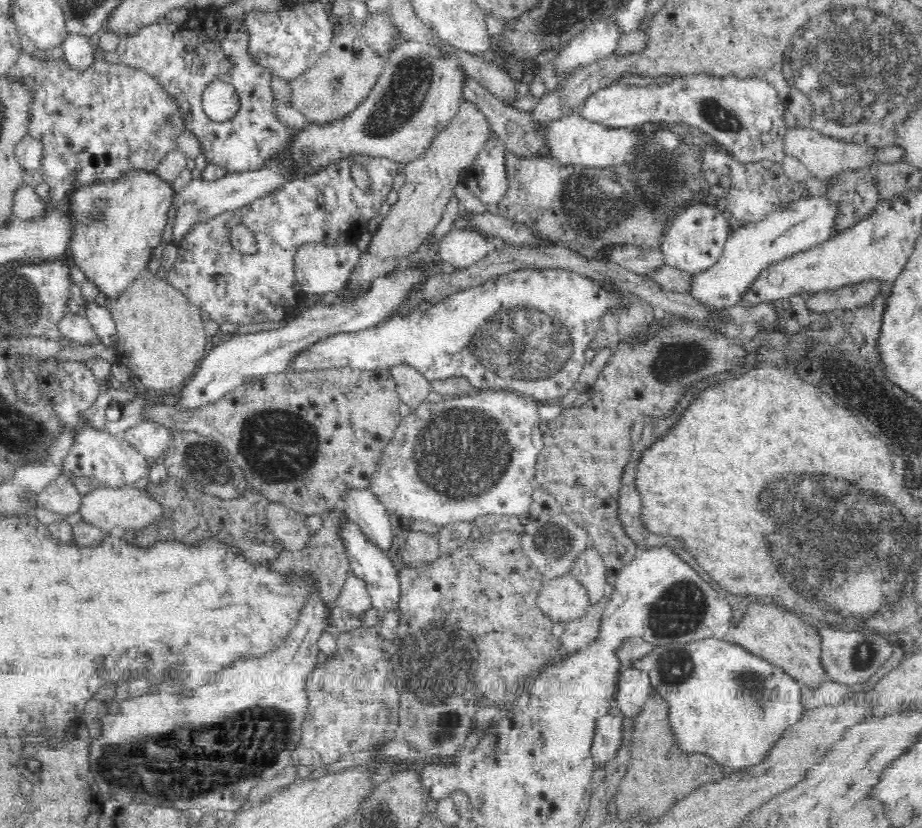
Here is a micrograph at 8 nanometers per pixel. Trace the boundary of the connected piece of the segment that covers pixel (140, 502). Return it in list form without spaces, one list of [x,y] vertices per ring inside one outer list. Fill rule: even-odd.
[[[123,484],[119,487],[102,485],[88,494],[82,496],[79,508],[80,518],[84,522],[92,524],[104,533],[125,533],[141,530],[144,526],[154,522],[164,512],[162,502],[148,493],[148,488],[140,490],[138,486]]]

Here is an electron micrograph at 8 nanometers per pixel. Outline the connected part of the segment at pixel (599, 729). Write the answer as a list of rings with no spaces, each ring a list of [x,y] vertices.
[[[610,706],[603,715],[595,718],[591,757],[596,767],[604,766],[622,744],[623,718],[619,706]]]

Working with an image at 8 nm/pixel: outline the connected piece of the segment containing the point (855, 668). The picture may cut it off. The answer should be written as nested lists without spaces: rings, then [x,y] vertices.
[[[832,628],[816,629],[820,639],[820,662],[822,669],[833,678],[835,682],[843,683],[853,687],[860,687],[876,674],[880,666],[893,654],[889,642],[874,634],[860,634],[860,632],[844,632],[842,630],[832,630]]]

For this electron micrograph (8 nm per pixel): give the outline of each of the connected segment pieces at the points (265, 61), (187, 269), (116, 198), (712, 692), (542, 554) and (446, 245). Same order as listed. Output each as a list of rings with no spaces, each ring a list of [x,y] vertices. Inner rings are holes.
[[[295,1],[291,8],[286,8],[278,14],[248,12],[245,20],[246,33],[250,37],[248,51],[252,53],[252,57],[260,65],[270,67],[275,76],[280,76],[288,82],[296,80],[312,68],[333,37],[334,24],[328,16],[325,2],[322,1],[310,5]]]
[[[354,153],[348,157],[342,157],[324,165],[319,171],[307,174],[303,179],[298,178],[284,184],[269,194],[262,195],[247,206],[232,211],[226,211],[214,216],[208,222],[202,222],[202,246],[198,250],[184,250],[180,243],[176,243],[178,259],[171,266],[165,280],[184,293],[201,313],[205,322],[215,322],[221,325],[224,322],[230,324],[260,324],[266,321],[279,321],[289,319],[304,294],[301,294],[301,286],[295,271],[295,256],[301,246],[324,243],[326,246],[342,246],[355,243],[360,233],[366,230],[370,219],[377,216],[383,203],[386,203],[387,195],[392,190],[394,178],[398,174],[398,163],[388,157],[371,157]],[[363,164],[368,169],[372,191],[362,191],[353,183],[350,176],[350,165]],[[236,225],[248,228],[255,239],[256,252],[243,254],[234,248],[230,241],[231,230]]]
[[[136,170],[116,182],[82,186],[71,195],[68,207],[73,210],[75,234],[67,259],[97,288],[102,303],[116,300],[133,284],[134,278],[145,272],[152,249],[162,242],[176,191],[154,171]]]
[[[716,638],[698,640],[696,654],[692,652],[694,659],[680,648],[678,644],[656,645],[652,652],[638,662],[638,669],[649,673],[652,687],[668,702],[670,728],[680,740],[682,748],[688,752],[704,750],[720,764],[732,768],[746,768],[762,762],[766,752],[774,746],[774,742],[780,740],[784,730],[800,720],[798,716],[804,712],[804,706],[800,701],[803,685],[780,667],[774,666],[774,663],[766,662],[766,659],[736,644],[722,642]]]
[[[541,487],[534,489],[532,497],[531,509],[527,514],[520,516],[520,520],[523,520],[519,525],[521,531],[515,532],[522,534],[522,546],[526,546],[526,554],[534,558],[534,566],[538,566],[538,570],[542,570],[542,578],[546,578],[546,582],[542,582],[542,590],[544,590],[550,578],[564,576],[571,572],[576,556],[585,550],[589,543],[589,536],[584,528],[573,522],[546,490]]]
[[[452,228],[439,242],[441,262],[450,263],[456,270],[467,269],[488,255],[488,238],[476,230]]]

